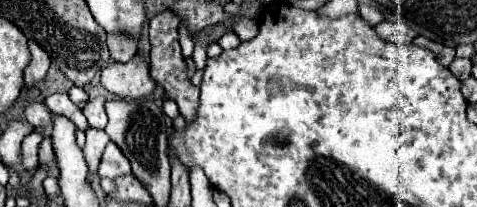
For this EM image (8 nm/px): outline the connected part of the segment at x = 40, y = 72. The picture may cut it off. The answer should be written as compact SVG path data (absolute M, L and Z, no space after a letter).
M29 40L29 52L31 52L31 62L25 68L25 86L27 88L35 86L39 80L45 78L49 62L51 62L49 54L45 54L45 50L33 40Z

